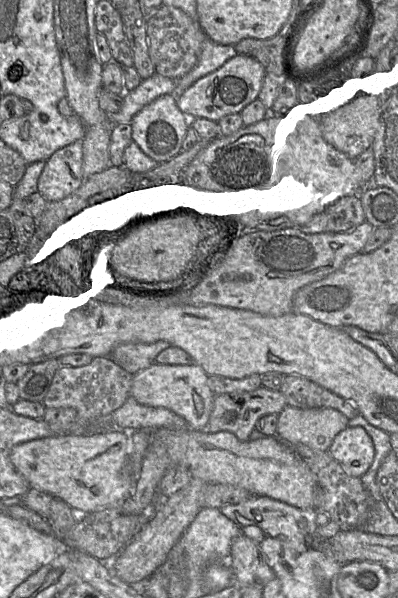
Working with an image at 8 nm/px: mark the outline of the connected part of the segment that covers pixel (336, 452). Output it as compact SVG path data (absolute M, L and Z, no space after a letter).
M360 426L346 427L334 438L328 452L351 476L361 478L375 458L372 438Z

